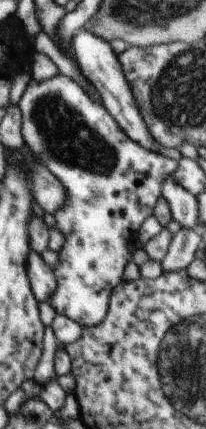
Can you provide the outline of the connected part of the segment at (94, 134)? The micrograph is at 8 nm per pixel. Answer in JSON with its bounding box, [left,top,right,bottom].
[18,73,178,328]

